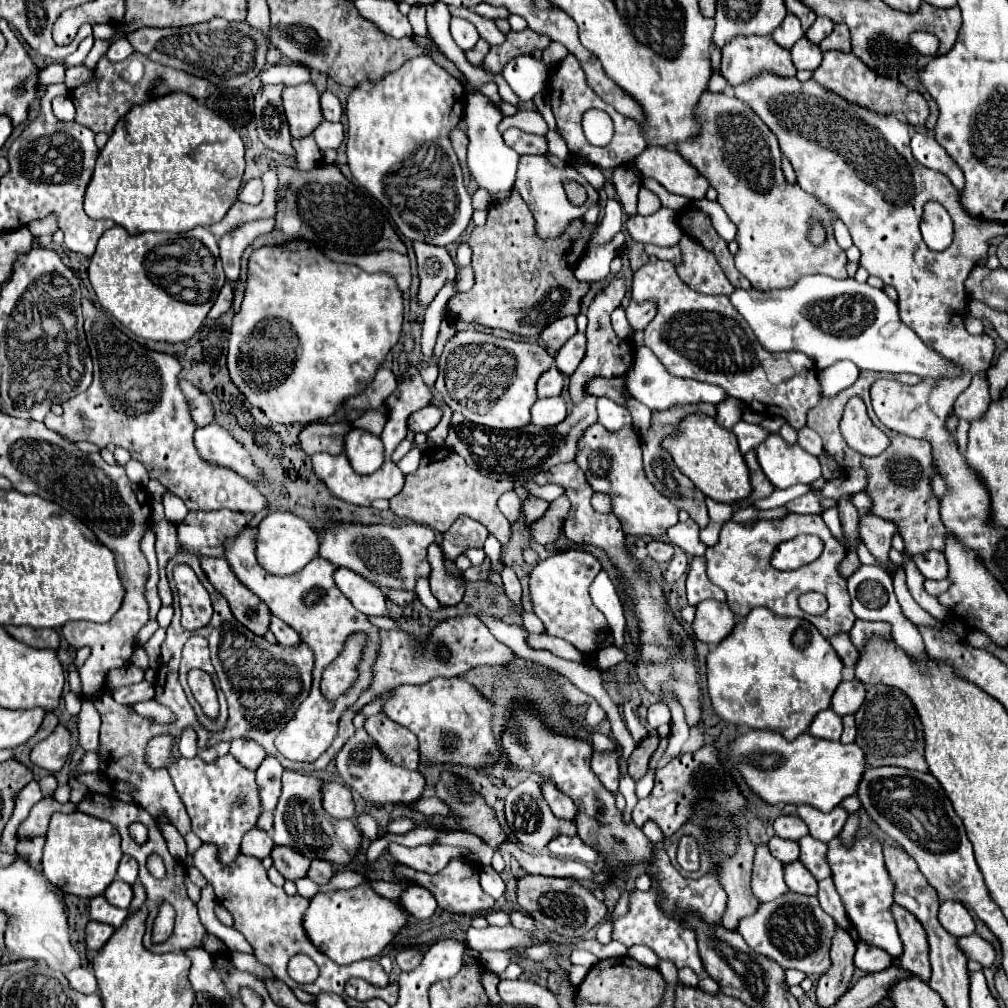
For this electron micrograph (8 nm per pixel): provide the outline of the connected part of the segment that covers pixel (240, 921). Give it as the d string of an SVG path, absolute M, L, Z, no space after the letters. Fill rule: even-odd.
M203 842L201 848L197 852L193 852L193 864L209 880L209 884L213 886L219 904L233 916L233 928L237 932L241 932L245 936L245 940L253 946L255 958L259 962L267 964L273 970L273 974L279 980L283 980L285 984L299 986L287 974L287 962L297 952L307 954L321 970L321 976L313 984L307 984L307 986L311 986L311 994L335 992L337 996L341 996L347 1002L347 1006L359 1006L357 1000L353 1000L353 998L349 998L345 994L345 982L349 978L359 976L359 978L367 980L373 986L387 986L389 984L389 976L387 976L387 972L381 968L381 964L377 960L359 960L359 962L353 962L349 966L339 966L333 960L329 960L319 948L315 948L311 944L305 928L303 928L303 914L305 914L305 910L309 906L309 900L299 896L299 894L287 896L283 888L277 888L267 878L267 870L263 868L259 858L239 854L231 864L221 864L217 846Z

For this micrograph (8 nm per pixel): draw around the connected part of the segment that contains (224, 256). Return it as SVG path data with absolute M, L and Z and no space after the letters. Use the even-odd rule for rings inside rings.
M267 218L267 220L253 220L247 222L245 226L239 226L237 230L225 234L219 240L219 250L221 250L221 262L223 262L223 270L229 282L235 282L239 278L239 270L241 270L241 256L245 252L245 248L261 234L267 234L273 230L275 220Z

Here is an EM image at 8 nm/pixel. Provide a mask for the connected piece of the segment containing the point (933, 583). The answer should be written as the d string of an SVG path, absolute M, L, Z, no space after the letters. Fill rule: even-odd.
M945 578L945 580L925 580L925 590L931 596L941 596L949 586L951 586L949 578Z

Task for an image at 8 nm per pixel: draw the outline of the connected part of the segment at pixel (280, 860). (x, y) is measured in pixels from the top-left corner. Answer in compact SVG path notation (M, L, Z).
M275 846L271 858L273 858L273 866L283 874L285 880L299 880L307 876L311 860L301 856L301 852L289 846Z

